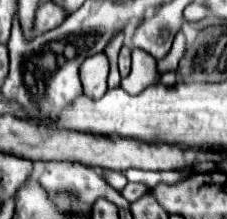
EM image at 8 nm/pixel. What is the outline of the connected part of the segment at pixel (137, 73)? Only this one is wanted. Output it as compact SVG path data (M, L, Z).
M133 49L131 73L121 81L121 89L129 91L129 95L137 95L145 87L159 83L159 79L161 79L161 73L157 71L157 61L153 59L153 55L141 49Z

